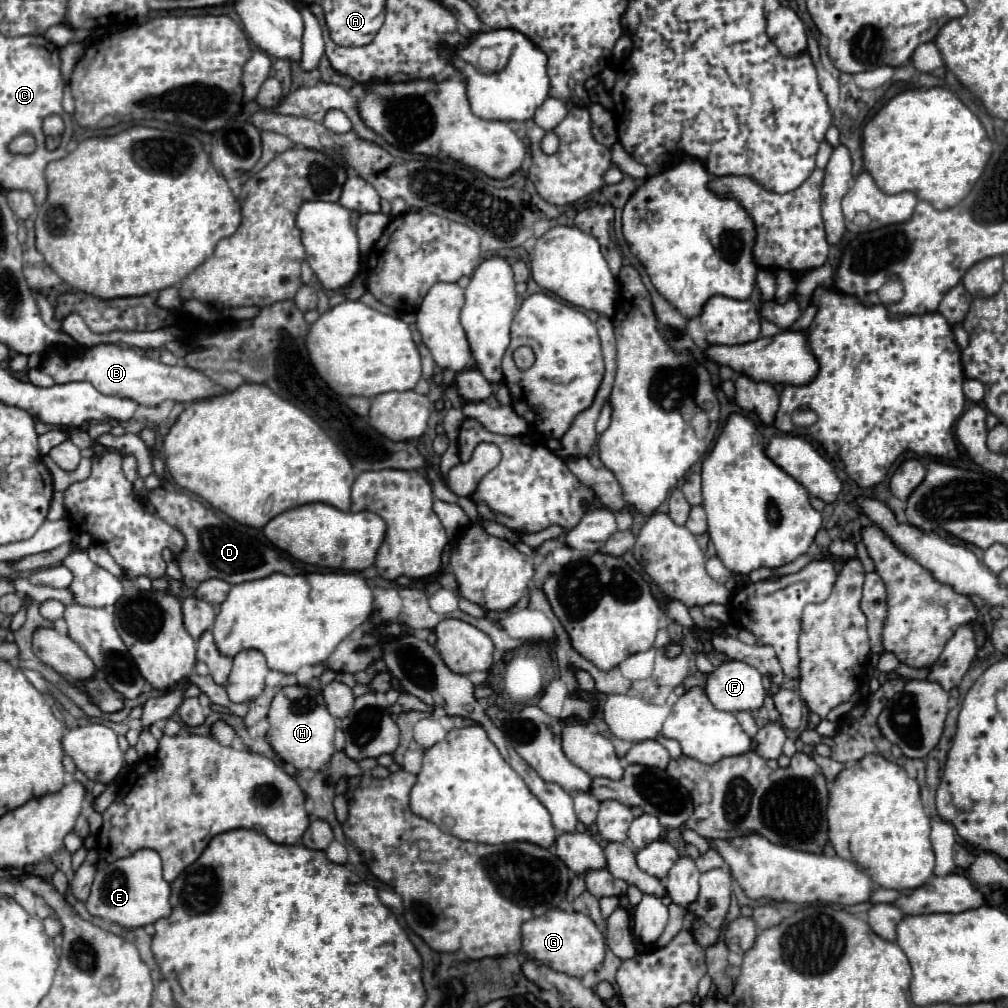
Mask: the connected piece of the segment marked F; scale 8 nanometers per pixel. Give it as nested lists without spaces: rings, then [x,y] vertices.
[[[724,662],[720,668],[708,674],[704,686],[710,702],[718,710],[758,710],[764,702],[762,674],[746,662]]]

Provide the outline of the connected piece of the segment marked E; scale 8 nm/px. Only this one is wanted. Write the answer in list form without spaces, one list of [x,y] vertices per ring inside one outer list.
[[[138,850],[132,856],[100,864],[86,908],[92,916],[106,918],[124,928],[140,928],[170,916],[170,886],[162,878],[162,864],[156,850]]]

